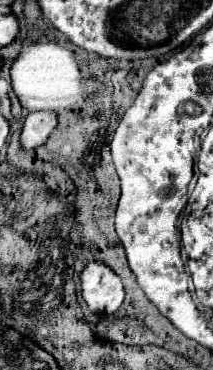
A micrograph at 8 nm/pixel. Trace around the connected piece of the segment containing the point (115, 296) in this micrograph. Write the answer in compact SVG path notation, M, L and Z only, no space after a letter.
M90 262L80 274L80 280L82 280L84 302L94 312L114 314L110 310L120 308L124 300L124 288L120 276L112 268L108 268L102 262Z

